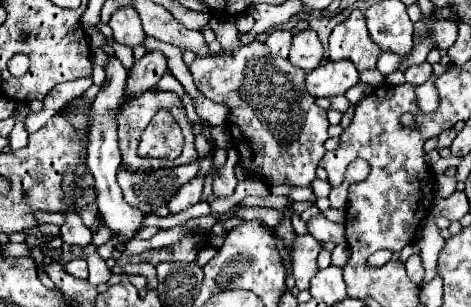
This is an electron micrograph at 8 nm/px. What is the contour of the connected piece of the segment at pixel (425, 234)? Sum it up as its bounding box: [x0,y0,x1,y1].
[419,215,445,290]

